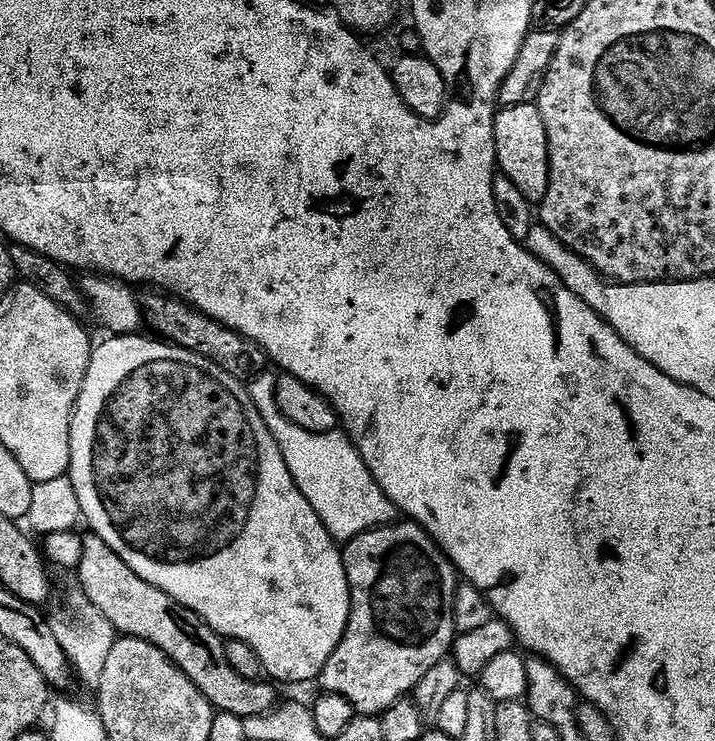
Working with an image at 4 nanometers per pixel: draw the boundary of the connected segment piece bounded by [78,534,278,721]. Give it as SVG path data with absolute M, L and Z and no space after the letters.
M88 534L83 537L83 542L82 562L78 569L79 591L115 626L117 633L145 640L158 650L165 652L169 660L182 670L182 674L186 674L186 678L190 678L190 682L194 682L194 686L198 686L198 690L202 690L202 694L216 712L241 716L245 721L271 712L273 708L277 707L277 685L272 682L264 684L263 679L242 678L242 674L237 674L230 667L230 662L226 662L225 641L205 620L198 618L198 614L194 614L189 608L182 607L177 600L170 598L170 594L166 594L162 590L150 586L142 578L138 578L138 574L134 574L134 570L130 570L130 566L126 566L126 562L122 562L122 558L118 558L118 554L114 554L114 550L110 550L110 546L106 546L106 542L102 542L102 538Z

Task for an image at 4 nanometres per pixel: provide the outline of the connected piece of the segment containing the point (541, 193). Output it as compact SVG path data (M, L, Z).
M532 102L501 107L494 122L494 142L499 171L510 178L518 190L522 190L522 198L526 198L533 206L539 206L546 198L546 190L550 186L548 139L539 107Z

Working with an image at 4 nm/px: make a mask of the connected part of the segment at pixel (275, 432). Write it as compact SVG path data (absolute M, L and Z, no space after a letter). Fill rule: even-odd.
M265 370L247 381L248 393L274 442L278 442L278 450L282 450L282 458L286 458L286 466L298 490L302 490L306 502L314 506L314 514L322 518L322 526L326 526L333 540L347 542L370 528L385 528L387 524L397 523L395 506L390 498L386 498L382 486L378 486L347 435L340 430L310 434L310 430L302 430L302 426L294 426L294 422L287 420L278 410L276 376L270 373Z

